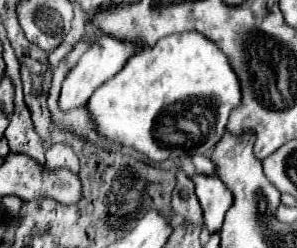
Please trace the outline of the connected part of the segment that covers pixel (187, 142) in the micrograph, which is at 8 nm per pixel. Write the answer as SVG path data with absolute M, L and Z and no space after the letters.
M181 32L161 38L149 50L135 52L119 74L95 90L85 108L95 124L97 136L121 146L129 146L145 154L149 160L161 162L167 158L207 154L221 140L227 118L231 110L239 106L239 102L239 82L225 54L203 34Z

